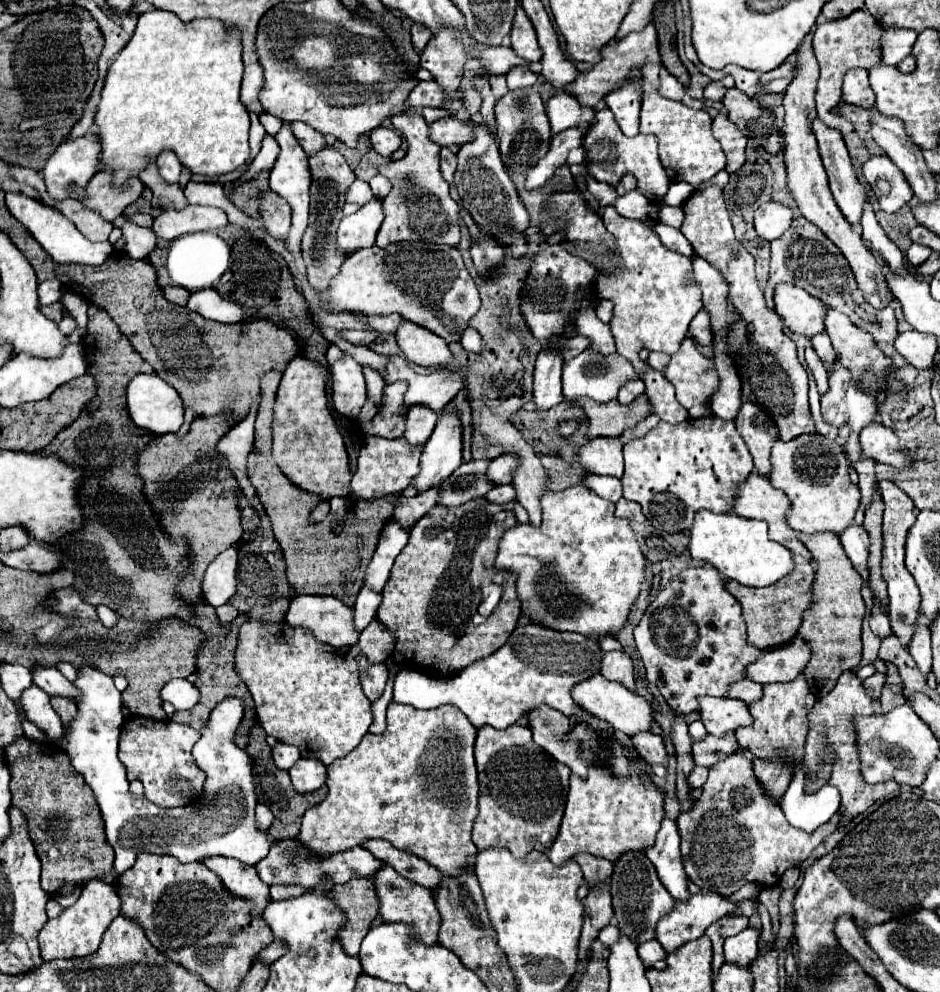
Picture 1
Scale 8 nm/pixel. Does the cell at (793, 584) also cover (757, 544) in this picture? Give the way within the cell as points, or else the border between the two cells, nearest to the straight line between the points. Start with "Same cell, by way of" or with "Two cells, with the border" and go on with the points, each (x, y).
Two cells, with the border (727, 580), (734, 580), (743, 586), (762, 588), (771, 586), (771, 584), (778, 582), (781, 578), (786, 578), (794, 572), (795, 566)

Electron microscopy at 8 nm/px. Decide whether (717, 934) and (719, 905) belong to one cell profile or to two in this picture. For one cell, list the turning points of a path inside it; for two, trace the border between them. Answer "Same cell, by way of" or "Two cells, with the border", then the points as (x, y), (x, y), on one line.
Two cells, with the border (704, 935), (707, 928), (713, 922), (728, 915), (740, 914), (749, 917)

